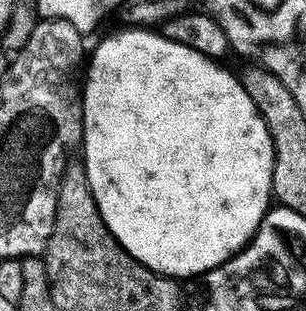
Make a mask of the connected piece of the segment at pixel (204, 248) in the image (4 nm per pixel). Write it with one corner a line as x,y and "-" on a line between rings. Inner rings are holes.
134,29
138,31
114,31
107,39
98,43
94,56
88,59
88,74
81,88
83,106
88,109
89,156
86,160
86,178
92,197
96,201
102,220
108,225
117,241
136,261
158,275
168,275
175,281
190,279
193,275
205,276
206,272
227,263
253,239
262,223
262,218
272,206
274,182
274,142
270,130
266,128
258,106
244,89
237,74
225,71
221,62
200,54
188,45
159,33
154,29

